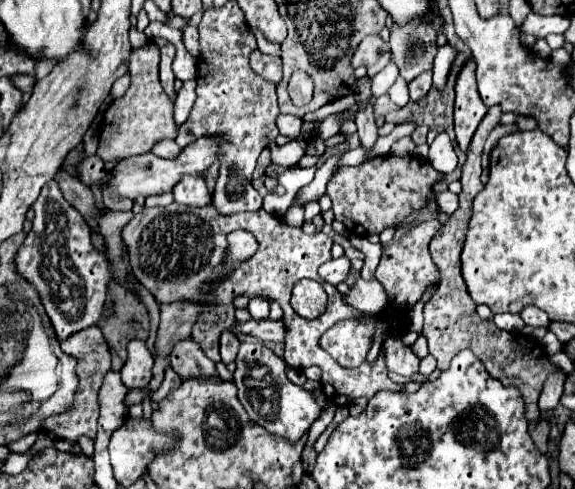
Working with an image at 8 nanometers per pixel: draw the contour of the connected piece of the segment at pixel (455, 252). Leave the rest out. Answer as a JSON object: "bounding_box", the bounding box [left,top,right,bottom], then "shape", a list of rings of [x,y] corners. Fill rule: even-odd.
{"bounding_box":[423,105,559,421],"shape":[[[491,105],[483,117],[483,121],[479,123],[473,141],[469,145],[467,151],[467,161],[463,165],[463,173],[461,173],[461,193],[459,193],[459,209],[449,215],[447,221],[441,223],[439,231],[435,233],[435,237],[431,239],[429,251],[433,257],[433,263],[439,269],[439,281],[435,283],[435,293],[431,295],[431,299],[425,303],[423,307],[423,335],[427,339],[429,345],[429,353],[437,359],[437,367],[441,371],[445,371],[451,363],[451,359],[461,351],[461,349],[469,349],[475,353],[475,357],[487,367],[487,371],[499,379],[505,385],[513,385],[521,391],[523,399],[525,399],[525,417],[527,421],[535,421],[539,417],[537,411],[537,397],[541,395],[541,387],[547,381],[547,377],[555,371],[559,371],[557,365],[551,363],[551,359],[547,357],[547,353],[541,349],[539,343],[533,343],[529,339],[525,339],[519,333],[509,333],[499,329],[493,321],[483,321],[477,311],[475,311],[475,303],[465,287],[463,275],[461,275],[461,249],[465,243],[465,235],[469,229],[469,217],[471,217],[471,203],[473,197],[483,189],[483,183],[479,181],[481,175],[481,153],[483,153],[483,143],[489,137],[491,129],[499,123],[501,119],[501,107],[499,105]]]}

